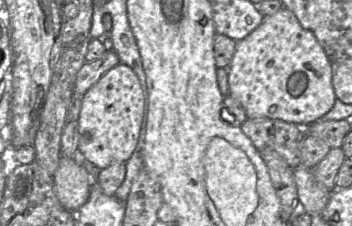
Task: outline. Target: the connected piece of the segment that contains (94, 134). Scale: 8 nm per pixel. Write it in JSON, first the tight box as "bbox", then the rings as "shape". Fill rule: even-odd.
{"bbox":[78,64,144,170],"shape":[[[117,64],[82,97],[78,118],[78,152],[100,170],[116,163],[126,163],[138,142],[143,111],[144,96],[138,77],[129,66]]]}

